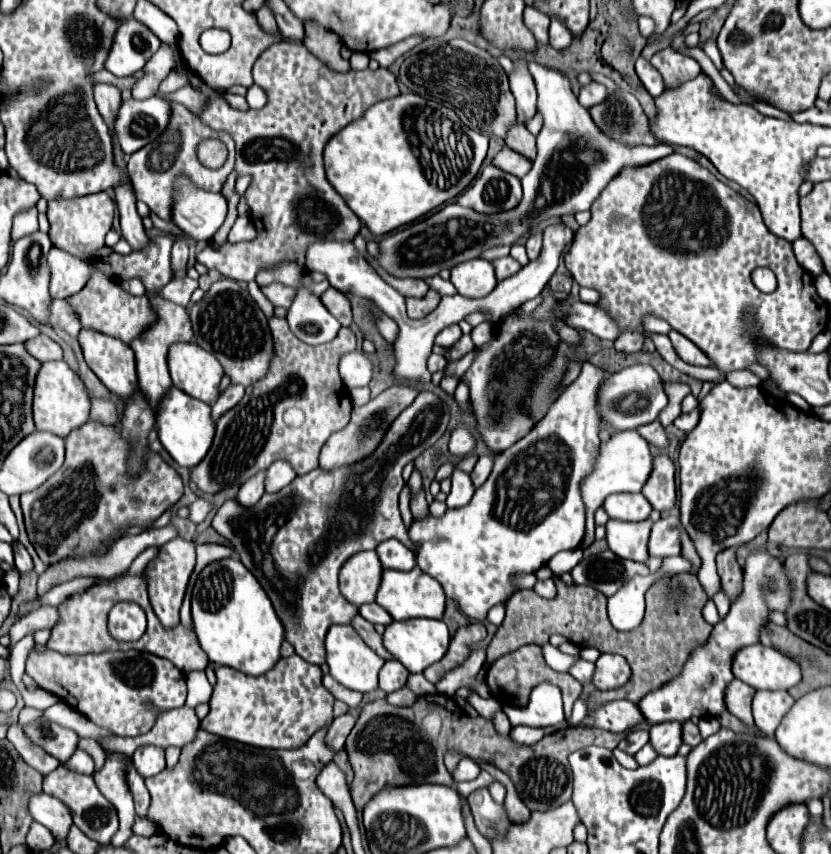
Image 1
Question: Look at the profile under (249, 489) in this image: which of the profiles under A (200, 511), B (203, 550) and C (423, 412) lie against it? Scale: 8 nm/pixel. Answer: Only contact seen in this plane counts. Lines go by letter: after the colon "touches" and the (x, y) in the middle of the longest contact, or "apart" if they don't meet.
A: apart
B: apart
C: touches (245, 506)

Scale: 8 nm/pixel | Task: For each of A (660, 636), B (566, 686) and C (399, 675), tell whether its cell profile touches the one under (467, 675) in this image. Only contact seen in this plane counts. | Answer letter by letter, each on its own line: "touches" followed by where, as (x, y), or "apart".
A: touches (485, 657)
B: touches (489, 688)
C: apart

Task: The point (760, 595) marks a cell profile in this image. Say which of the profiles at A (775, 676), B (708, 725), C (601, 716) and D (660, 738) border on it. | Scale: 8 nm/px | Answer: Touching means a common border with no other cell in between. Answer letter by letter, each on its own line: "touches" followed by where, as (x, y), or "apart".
A: touches (733, 656)
B: touches (709, 715)
C: touches (642, 713)
D: touches (665, 721)

